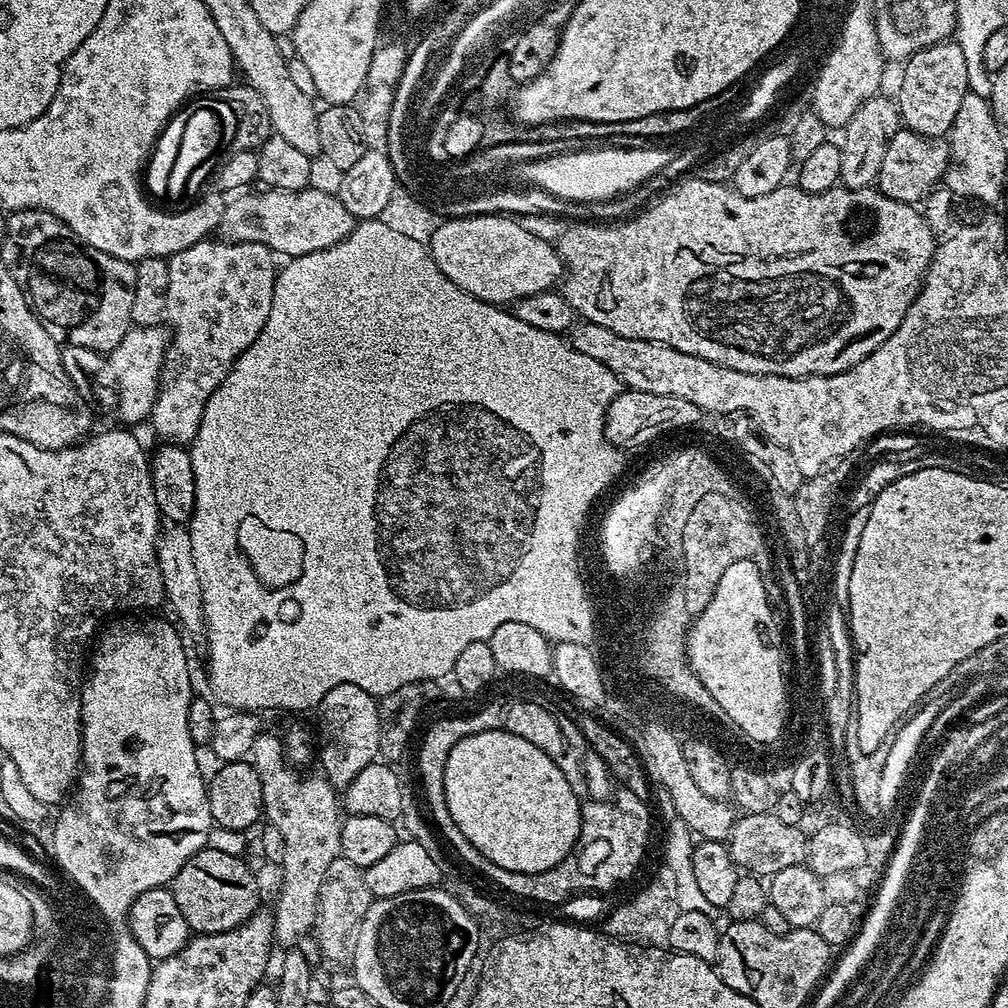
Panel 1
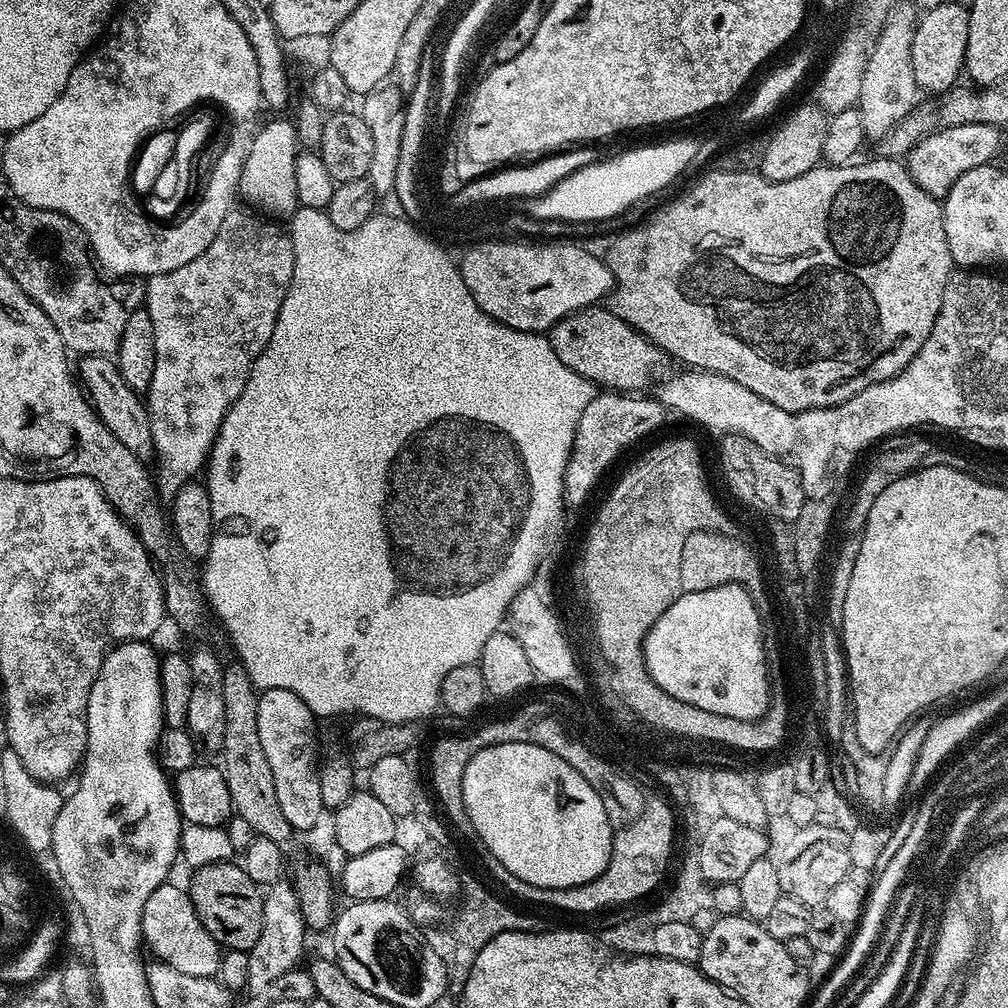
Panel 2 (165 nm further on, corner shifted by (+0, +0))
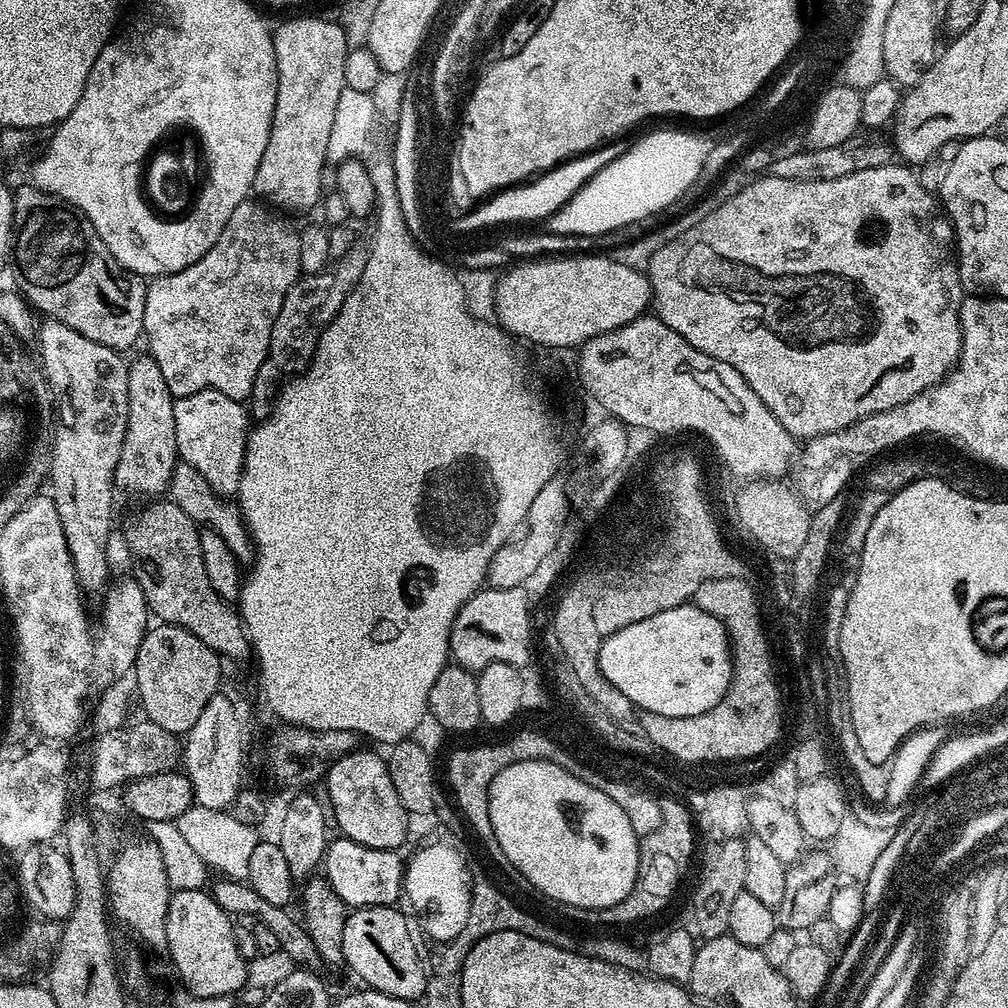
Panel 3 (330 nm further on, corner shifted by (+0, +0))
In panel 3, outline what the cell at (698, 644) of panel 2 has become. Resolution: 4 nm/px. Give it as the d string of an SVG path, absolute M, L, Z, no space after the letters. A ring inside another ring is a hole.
M676 602L667 608L663 608L658 614L650 618L642 618L642 622L634 622L614 634L603 637L600 646L599 667L601 673L610 683L637 709L653 716L669 716L670 718L686 718L688 715L700 715L703 711L710 710L726 694L730 682L732 681L732 649L728 638L728 631L724 629L724 623L715 615L713 611L708 611L696 606L695 603Z

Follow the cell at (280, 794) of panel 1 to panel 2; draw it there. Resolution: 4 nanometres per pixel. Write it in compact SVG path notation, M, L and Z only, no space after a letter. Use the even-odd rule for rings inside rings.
M281 878L267 889L262 910L262 934L258 936L258 942L248 953L250 974L247 991L249 993L264 996L272 982L301 963L299 960L304 952L304 932L306 933L306 925L302 918L302 910L298 906L296 891L287 879Z

